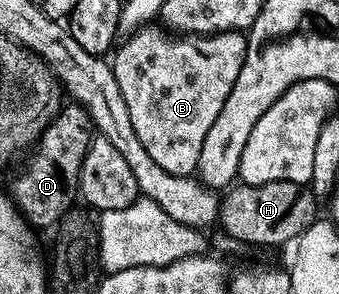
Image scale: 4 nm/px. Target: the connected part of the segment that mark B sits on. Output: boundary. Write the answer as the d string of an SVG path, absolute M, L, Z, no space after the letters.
M147 24L135 30L124 46L114 51L115 79L121 88L121 96L125 96L133 132L137 132L137 140L145 144L145 152L149 152L165 172L191 176L196 173L205 135L213 128L213 120L217 120L217 112L221 112L237 80L237 72L241 72L243 57L247 55L247 39L238 30L206 36L172 36L166 29L154 30L153 27Z

